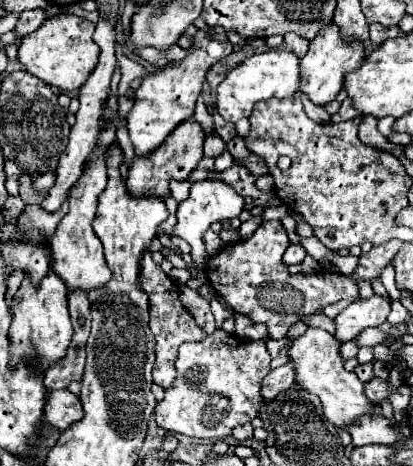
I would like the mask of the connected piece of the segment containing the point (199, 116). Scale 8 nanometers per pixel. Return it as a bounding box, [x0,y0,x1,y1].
[193,95,215,133]

